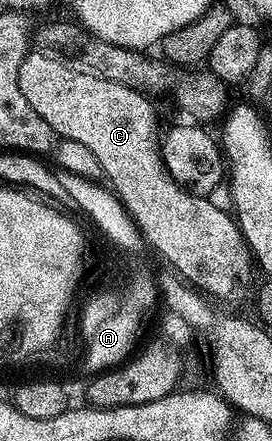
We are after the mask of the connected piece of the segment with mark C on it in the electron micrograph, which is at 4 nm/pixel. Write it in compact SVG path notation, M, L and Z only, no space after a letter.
M31 51L26 54L24 63L20 63L20 92L24 94L24 99L28 99L28 103L32 106L32 111L36 111L36 115L40 115L40 119L44 119L44 123L48 123L48 127L52 127L52 131L59 138L81 143L83 147L88 147L88 151L92 151L92 155L96 155L96 159L100 162L100 167L104 167L106 172L105 180L112 186L112 192L118 200L121 201L126 212L129 213L131 219L138 226L142 233L145 244L149 246L155 253L158 252L164 260L167 261L169 268L173 270L177 276L185 279L195 289L203 294L209 295L211 298L219 297L222 301L230 301L233 297L238 297L246 289L246 284L250 281L250 265L252 269L252 254L250 246L247 245L242 229L239 227L237 220L229 212L226 213L218 205L213 205L210 197L196 197L186 189L181 189L179 185L172 179L170 172L166 170L166 165L162 161L162 150L160 148L160 129L158 133L158 117L154 114L154 105L149 100L147 94L142 93L138 89L132 87L124 87L120 83L112 83L108 79L99 77L93 71L87 71L85 68L77 67L73 69L70 65L65 65L63 58L58 55L47 55L45 52L37 53Z

